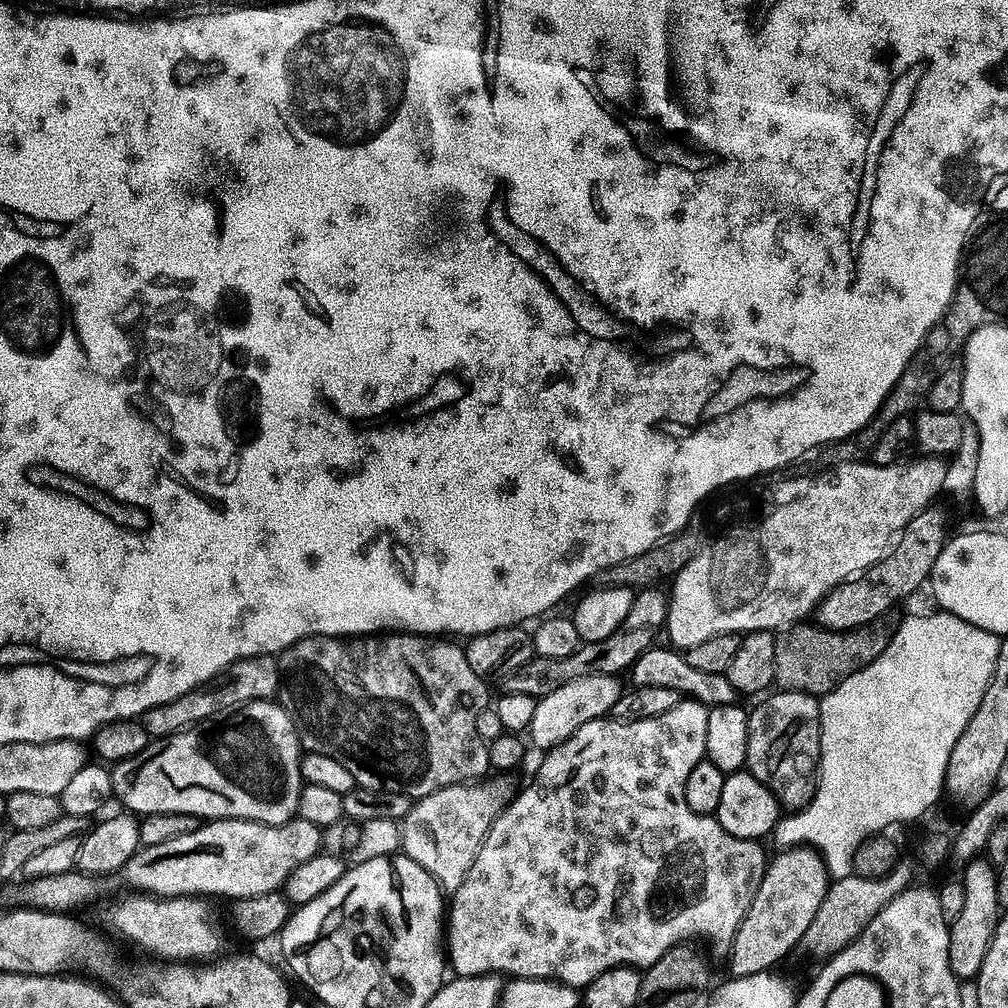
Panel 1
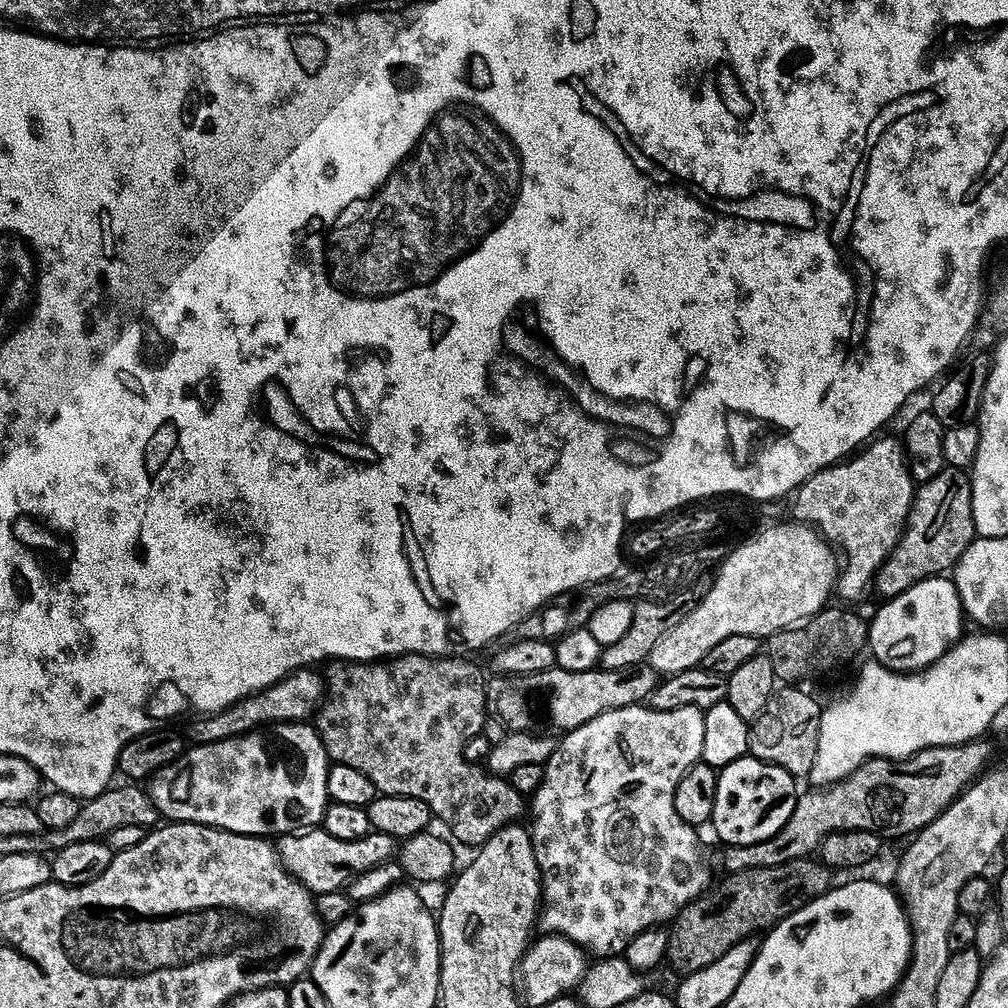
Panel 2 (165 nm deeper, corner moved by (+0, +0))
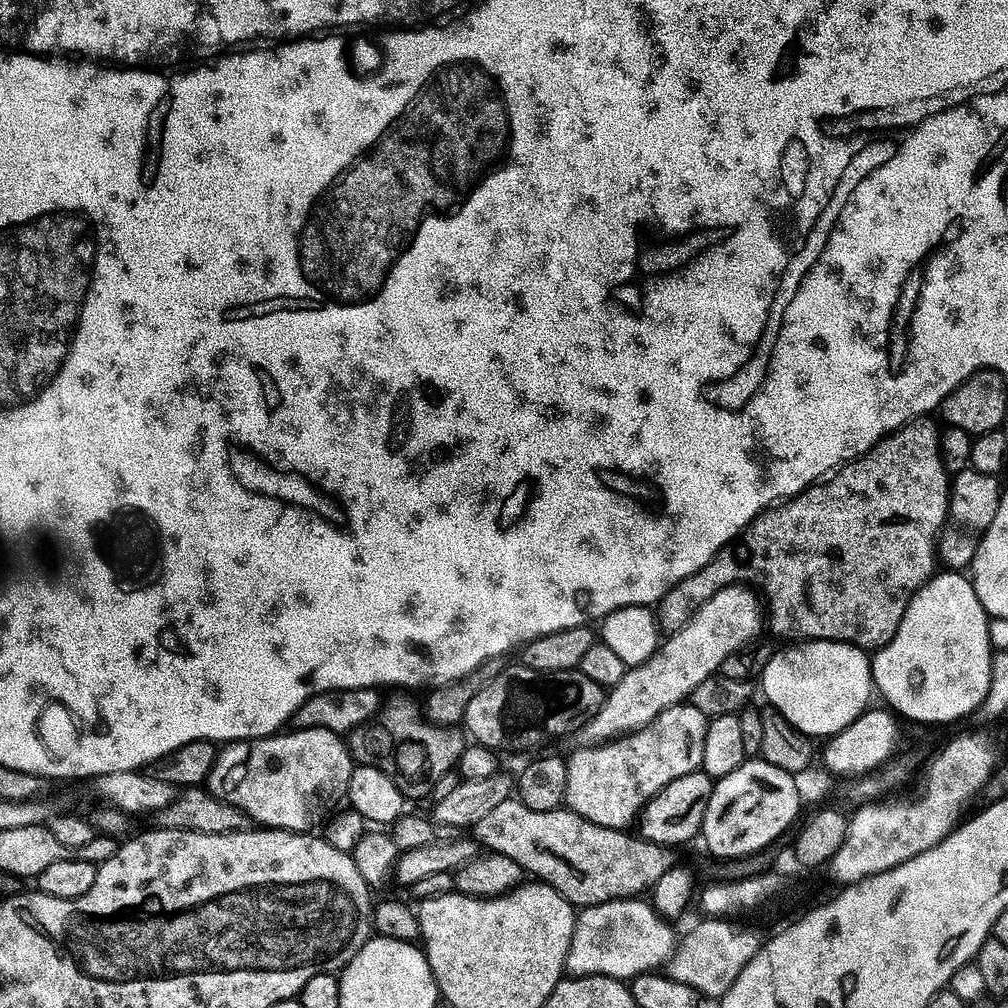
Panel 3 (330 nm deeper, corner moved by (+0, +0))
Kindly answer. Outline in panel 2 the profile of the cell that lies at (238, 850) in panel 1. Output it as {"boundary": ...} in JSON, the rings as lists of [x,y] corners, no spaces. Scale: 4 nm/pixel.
{"boundary":[[[313,830],[279,837],[278,851],[286,871],[303,888],[316,896],[325,896],[345,891],[360,876],[388,864],[397,855],[398,842],[386,834],[374,831],[361,840],[343,840],[334,838],[329,832]]]}

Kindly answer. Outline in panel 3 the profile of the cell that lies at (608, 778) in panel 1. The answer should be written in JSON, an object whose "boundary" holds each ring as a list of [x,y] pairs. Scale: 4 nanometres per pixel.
{"boundary":[[[685,702],[674,706],[670,710],[666,710],[654,722],[650,722],[648,726],[637,732],[630,732],[626,736],[621,736],[615,740],[608,741],[607,744],[598,744],[595,746],[580,746],[580,749],[573,754],[572,757],[567,757],[568,773],[566,774],[566,792],[565,801],[567,807],[571,811],[577,812],[582,818],[586,818],[590,822],[594,822],[603,828],[618,828],[621,830],[628,830],[637,823],[638,817],[643,812],[644,807],[648,805],[656,797],[659,792],[666,790],[666,786],[670,786],[670,782],[678,782],[678,778],[686,778],[686,774],[694,774],[701,771],[704,766],[704,755],[706,754],[706,734],[708,733],[709,720],[706,714],[702,714],[702,710],[698,710],[691,702]]]}

